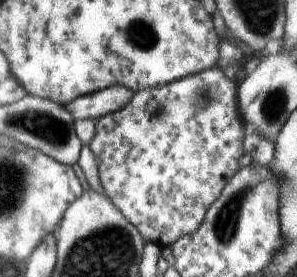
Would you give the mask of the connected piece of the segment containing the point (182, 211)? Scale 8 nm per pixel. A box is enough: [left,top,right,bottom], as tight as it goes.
[88,68,244,247]

